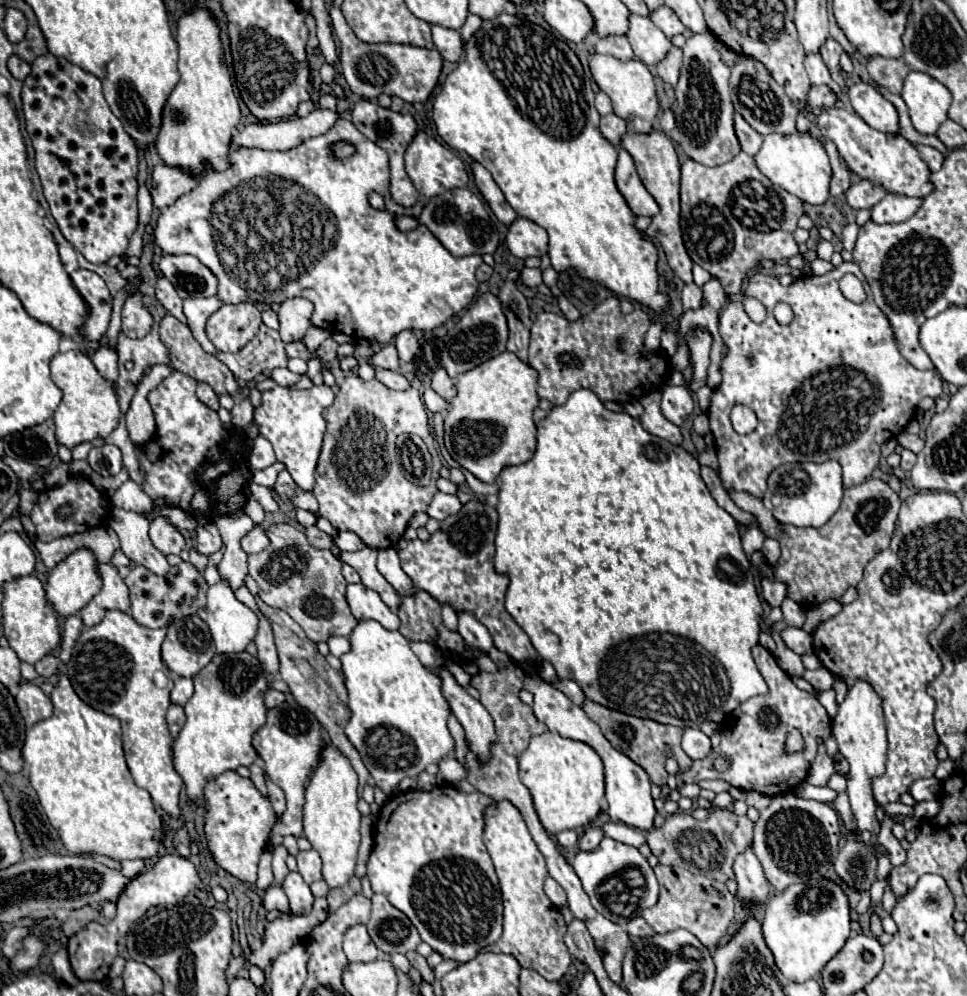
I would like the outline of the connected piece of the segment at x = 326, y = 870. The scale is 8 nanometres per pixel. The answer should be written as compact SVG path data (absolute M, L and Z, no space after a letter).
M325 742L319 764L307 786L303 804L303 832L311 846L321 854L323 878L329 888L345 886L355 872L359 852L359 820L357 810L357 774L349 764L349 758L331 742Z

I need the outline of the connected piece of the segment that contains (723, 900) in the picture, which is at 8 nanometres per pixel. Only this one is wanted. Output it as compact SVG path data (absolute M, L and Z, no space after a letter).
M657 864L653 870L659 880L661 894L659 894L659 902L653 908L641 912L643 918L649 922L649 926L659 934L685 928L691 934L695 934L703 946L707 946L709 950L715 948L721 942L721 938L727 934L727 928L733 920L735 898L731 896L727 886L723 882L709 880L707 876L695 876L689 870L677 866Z

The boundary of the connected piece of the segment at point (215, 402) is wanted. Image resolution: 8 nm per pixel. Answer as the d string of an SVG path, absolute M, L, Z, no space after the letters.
M199 384L199 386L197 386L197 398L199 398L205 406L209 406L209 408L213 408L213 410L219 410L219 398L217 398L217 394L215 394L207 384Z

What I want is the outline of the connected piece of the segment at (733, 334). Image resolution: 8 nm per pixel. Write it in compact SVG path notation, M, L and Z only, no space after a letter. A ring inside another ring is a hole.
M843 262L841 266L837 266L835 270L823 274L823 276L801 276L801 278L795 278L793 284L789 284L789 286L779 284L779 280L773 278L773 276L767 276L767 274L757 272L755 276L749 278L747 288L745 288L743 294L761 300L761 304L767 308L767 318L765 318L763 324L755 324L755 322L745 314L743 302L739 302L739 300L737 300L737 302L729 302L729 304L721 310L721 316L719 316L719 332L721 332L723 344L727 346L727 352L725 352L725 356L723 356L723 360L721 360L721 376L723 376L723 380L721 380L721 384L713 390L713 396L711 396L709 422L711 422L711 432L715 434L715 442L717 442L719 476L721 476L723 486L725 486L725 488L733 488L733 490L751 492L753 496L759 496L759 498L761 498L763 492L765 492L765 488L767 488L767 476L771 474L773 468L777 468L777 466L781 466L781 464L787 464L787 462L825 462L825 458L837 460L837 462L841 464L841 468L843 468L843 486L845 486L845 488L851 488L851 486L857 486L857 484L865 482L865 480L871 476L873 468L877 466L877 462L879 462L879 458L881 458L879 446L881 446L883 442L891 440L891 438L897 438L897 436L907 428L907 424L909 424L909 422L913 420L913 416L915 416L917 404L919 404L925 396L931 396L931 398L939 398L939 396L941 396L941 392L943 392L943 380L941 380L939 372L937 372L937 370L917 370L917 368L913 368L913 366L901 356L901 352L897 350L897 342L895 342L895 338L893 338L891 324L889 324L887 316L879 310L879 306L873 302L873 294L871 294L871 290L869 290L869 284L867 284L867 280L865 280L861 268L859 268L855 262ZM849 272L855 274L855 276L863 282L863 286L865 286L867 300L865 300L863 304L853 304L853 302L849 302L849 300L841 294L841 290L839 290L839 278L841 278L843 274L849 274ZM777 302L789 304L791 310L793 310L793 314L795 314L793 320L791 320L789 324L785 324L785 326L777 324L777 320L775 320L775 316L773 316L773 308L775 308ZM737 404L749 406L749 408L757 414L757 420L759 420L757 428L755 428L751 434L747 434L747 436L739 436L739 434L733 430L731 420L729 420L729 414L731 414L733 406L737 406Z

